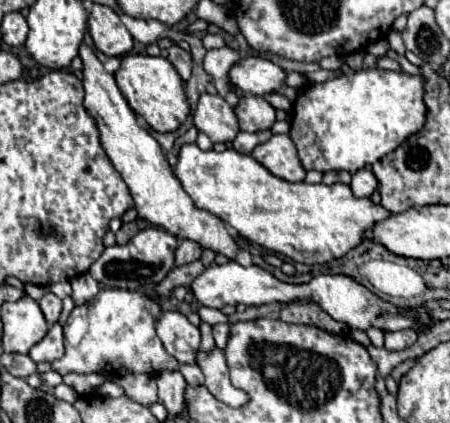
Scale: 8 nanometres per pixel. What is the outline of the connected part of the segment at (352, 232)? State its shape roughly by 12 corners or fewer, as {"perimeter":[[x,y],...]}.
{"perimeter":[[234,148],[172,172],[242,238],[324,264],[390,216],[344,184],[292,184]]}

